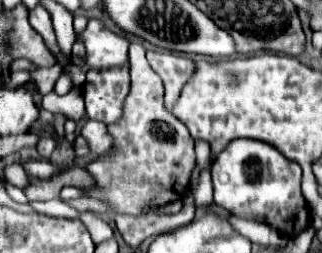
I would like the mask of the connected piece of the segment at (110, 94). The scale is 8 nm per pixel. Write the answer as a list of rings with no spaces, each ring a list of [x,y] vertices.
[[[129,64],[119,68],[89,68],[83,84],[87,116],[105,124],[115,124],[123,118],[123,100],[129,92]]]

